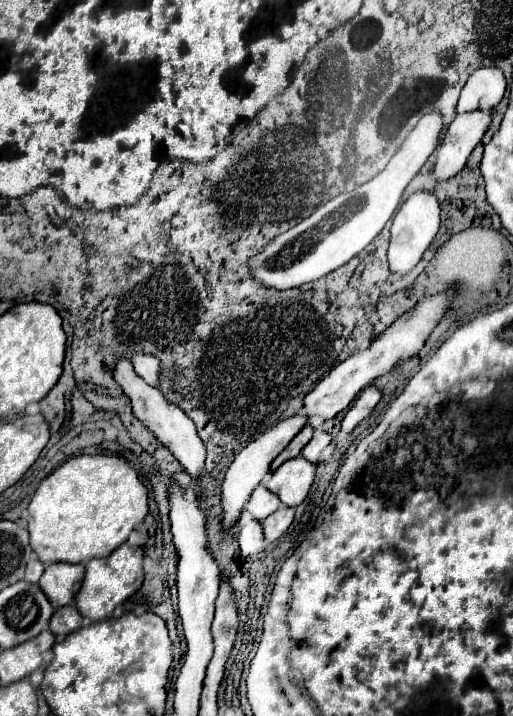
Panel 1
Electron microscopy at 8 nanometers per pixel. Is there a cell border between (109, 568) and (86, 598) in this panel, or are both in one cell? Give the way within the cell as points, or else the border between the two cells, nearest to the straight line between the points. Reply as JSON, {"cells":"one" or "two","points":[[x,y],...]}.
{"cells":"one","points":[[94,583]]}

